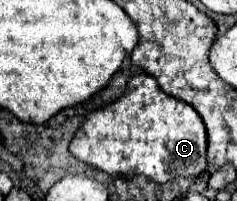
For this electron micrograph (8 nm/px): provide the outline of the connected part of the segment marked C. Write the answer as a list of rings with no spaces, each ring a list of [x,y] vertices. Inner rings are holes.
[[[137,74],[127,82],[127,90],[111,104],[91,112],[81,124],[69,146],[71,154],[111,176],[147,176],[157,184],[165,184],[177,176],[197,176],[207,168],[207,134],[201,116],[187,102],[165,94],[157,80],[149,74]]]

